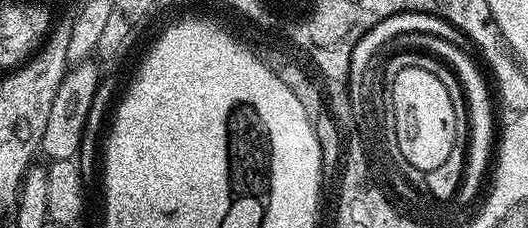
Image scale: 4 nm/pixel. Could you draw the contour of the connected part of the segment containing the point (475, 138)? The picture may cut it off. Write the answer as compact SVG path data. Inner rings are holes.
M400 32L400 34L396 34L394 43L396 43L396 45L392 45L394 51L400 53L404 51L423 51L439 58L439 60L453 70L459 79L468 109L469 138L467 141L466 169L456 197L457 200L470 201L475 197L485 171L487 174L496 139L496 129L494 133L494 113L492 111L492 105L494 109L494 101L489 84L487 87L483 75L475 63L467 56L468 53L465 50L456 47L452 43L448 43L447 40L440 39L439 36L428 35L426 32ZM489 159L490 162L488 163Z

